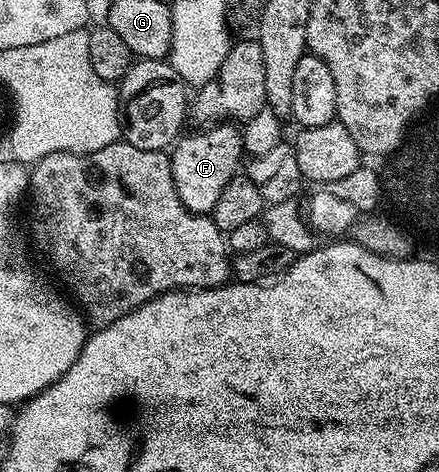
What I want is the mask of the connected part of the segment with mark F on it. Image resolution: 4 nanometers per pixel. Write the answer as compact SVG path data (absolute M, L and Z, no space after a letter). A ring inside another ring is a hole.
M211 124L195 133L199 134L189 135L190 133L188 133L186 136L180 137L170 151L173 184L177 188L177 196L181 196L181 204L185 204L185 208L189 208L189 212L210 215L211 210L217 208L217 200L221 196L221 191L229 185L229 180L233 180L240 173L239 161L244 161L245 158L243 131L235 124Z

